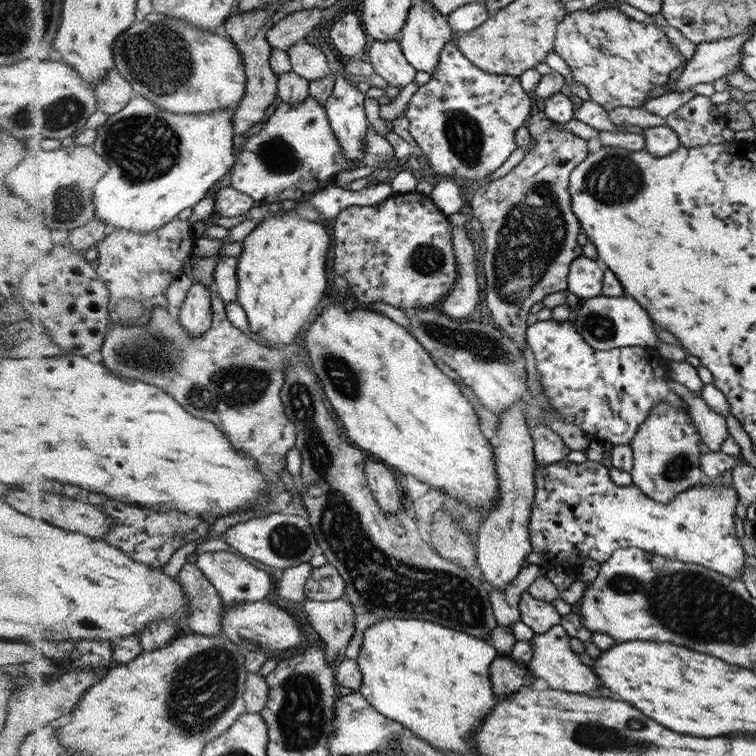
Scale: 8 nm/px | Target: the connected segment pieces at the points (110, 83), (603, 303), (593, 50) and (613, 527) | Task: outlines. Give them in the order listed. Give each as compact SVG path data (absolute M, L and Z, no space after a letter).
M113 69L108 78L97 85L96 96L100 98L100 112L111 117L122 112L138 94L132 82L118 69Z
M595 296L594 298L583 299L579 306L572 311L570 318L579 332L583 334L584 340L596 350L611 350L622 347L659 347L661 342L657 336L655 321L651 314L630 296Z
M618 9L568 13L558 26L554 50L569 65L573 80L586 86L591 100L607 111L618 107L642 107L650 92L670 83L670 72L687 62L660 28L638 22Z
M562 459L554 464L540 464L535 472L535 483L538 486L531 516L532 551L543 552L544 562L552 562L554 567L563 566L568 572L580 575L585 558L593 558L602 564L619 548L638 547L683 563L705 566L732 579L740 579L743 575L746 560L734 528L738 494L734 486L724 486L721 477L714 478L710 484L700 484L685 491L668 504L652 500L633 483L616 486L601 462L588 459L582 463Z

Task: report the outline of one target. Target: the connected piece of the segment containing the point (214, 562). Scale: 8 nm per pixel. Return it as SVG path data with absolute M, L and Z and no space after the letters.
M228 551L205 552L194 559L206 573L206 577L216 585L227 606L238 606L244 602L260 602L265 600L272 590L276 590L272 576L266 570L254 566L252 562L248 562L236 554Z

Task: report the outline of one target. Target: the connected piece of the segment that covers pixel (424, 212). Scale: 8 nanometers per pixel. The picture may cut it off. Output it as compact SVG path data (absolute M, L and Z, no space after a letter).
M416 190L394 194L377 205L345 208L335 218L332 228L332 237L335 238L335 244L332 244L332 272L346 280L358 304L369 307L374 302L385 302L406 311L434 306L436 300L443 300L444 294L450 292L456 280L452 232L446 216L430 196Z

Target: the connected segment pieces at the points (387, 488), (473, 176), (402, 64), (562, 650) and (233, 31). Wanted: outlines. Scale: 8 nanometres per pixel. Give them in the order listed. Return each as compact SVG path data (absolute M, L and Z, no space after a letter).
M376 459L367 464L368 484L371 485L375 500L379 502L384 513L392 514L399 512L403 507L400 503L401 494L396 486L396 480L392 472L386 468L384 463L376 462Z
M448 42L440 55L436 72L429 82L416 89L403 115L409 120L409 132L425 154L425 160L432 172L456 180L462 178L481 181L496 172L519 147L515 139L516 132L525 126L524 122L530 116L530 108L532 100L520 88L519 77L484 72L464 56L456 43Z
M376 40L371 44L368 60L390 86L405 87L414 81L416 68L407 60L399 40Z
M556 624L544 634L535 634L534 638L530 640L533 657L528 662L528 668L531 674L534 678L544 678L549 688L554 688L556 691L572 692L580 695L598 692L598 688L602 686L598 674L580 661L579 655L570 648L570 643L571 637L560 624Z
M270 6L252 12L236 11L226 24L226 32L239 45L240 52L243 53L249 76L246 96L236 113L236 134L244 137L263 125L279 102L279 74L272 66L271 60L275 49L272 42L268 40L268 33L277 26L281 16L280 8Z

